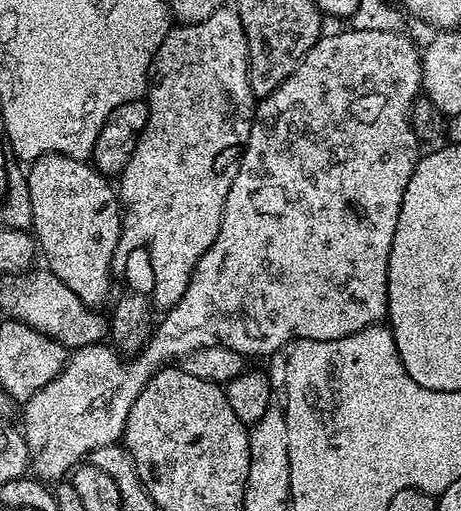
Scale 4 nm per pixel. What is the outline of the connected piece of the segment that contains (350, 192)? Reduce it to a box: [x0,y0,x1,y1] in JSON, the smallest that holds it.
[20,28,422,484]

